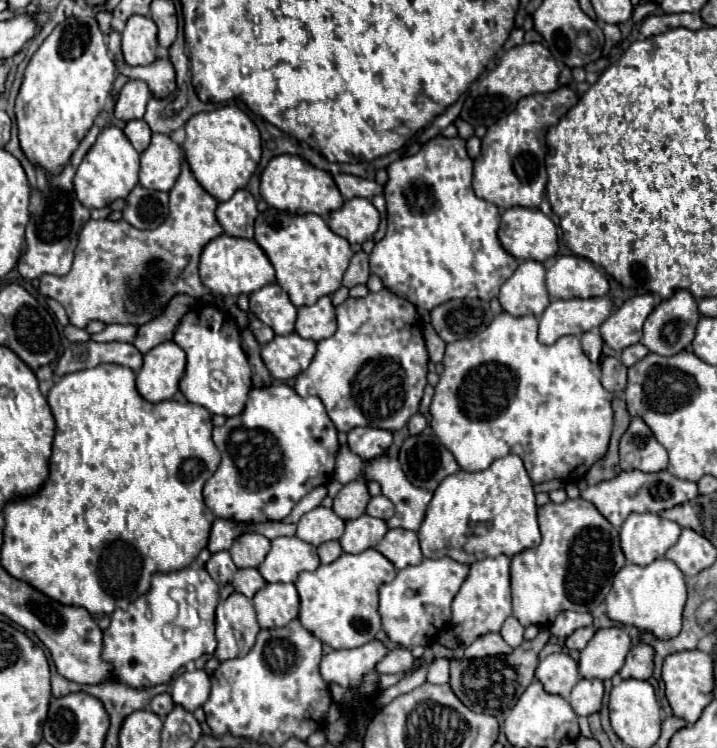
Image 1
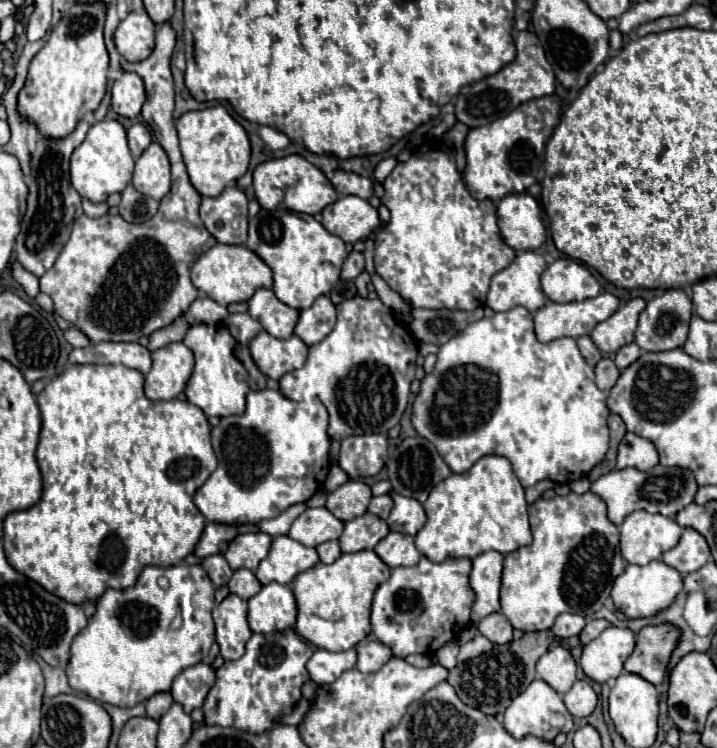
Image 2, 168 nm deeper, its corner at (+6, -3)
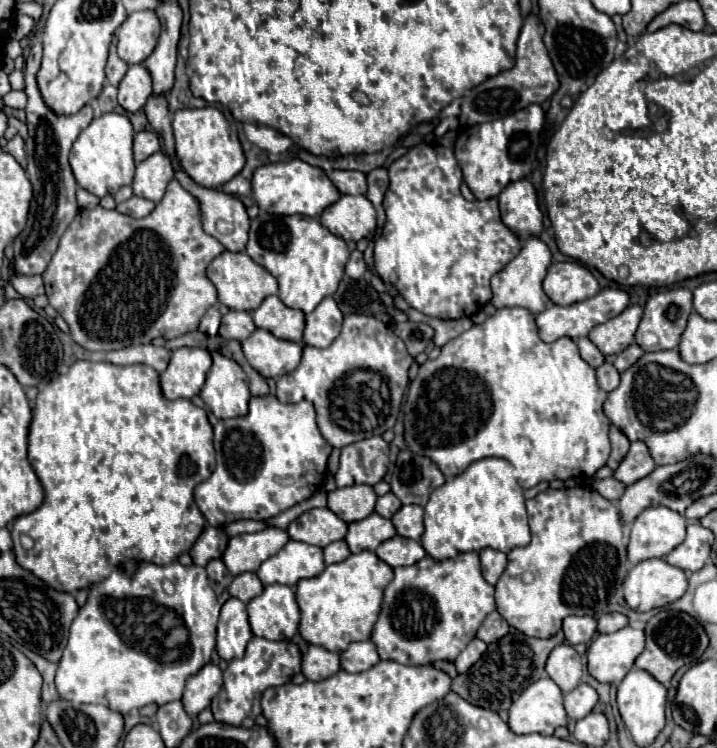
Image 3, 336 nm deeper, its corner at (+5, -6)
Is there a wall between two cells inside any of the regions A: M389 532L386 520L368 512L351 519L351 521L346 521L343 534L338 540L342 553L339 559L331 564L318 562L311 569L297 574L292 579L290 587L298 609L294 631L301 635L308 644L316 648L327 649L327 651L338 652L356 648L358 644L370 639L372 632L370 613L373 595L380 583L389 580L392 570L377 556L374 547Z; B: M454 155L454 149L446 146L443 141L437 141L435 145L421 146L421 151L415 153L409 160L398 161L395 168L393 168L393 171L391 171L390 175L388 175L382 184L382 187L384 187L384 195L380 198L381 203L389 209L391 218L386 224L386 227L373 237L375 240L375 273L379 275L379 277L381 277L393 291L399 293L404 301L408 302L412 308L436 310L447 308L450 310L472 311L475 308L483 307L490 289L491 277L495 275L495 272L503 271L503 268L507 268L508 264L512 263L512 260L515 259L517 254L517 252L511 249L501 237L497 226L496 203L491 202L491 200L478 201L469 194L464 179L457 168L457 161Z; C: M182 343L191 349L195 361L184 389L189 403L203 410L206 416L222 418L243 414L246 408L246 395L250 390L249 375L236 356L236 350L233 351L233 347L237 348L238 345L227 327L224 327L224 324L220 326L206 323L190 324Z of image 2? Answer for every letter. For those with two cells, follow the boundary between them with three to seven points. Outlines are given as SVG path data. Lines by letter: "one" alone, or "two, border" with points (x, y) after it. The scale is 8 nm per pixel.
A: two, border (373, 550), (363, 549), (342, 554)
B: one
C: one

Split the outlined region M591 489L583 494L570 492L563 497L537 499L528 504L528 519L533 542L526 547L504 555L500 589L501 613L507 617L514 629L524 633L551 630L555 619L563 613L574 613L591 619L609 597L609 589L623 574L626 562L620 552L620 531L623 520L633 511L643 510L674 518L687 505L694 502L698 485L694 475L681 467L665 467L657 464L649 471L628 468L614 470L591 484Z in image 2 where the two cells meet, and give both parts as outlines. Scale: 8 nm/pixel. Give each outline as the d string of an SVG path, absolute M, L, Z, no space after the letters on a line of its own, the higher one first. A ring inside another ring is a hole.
M661 464L645 472L633 468L614 470L608 475L599 477L590 487L588 492L603 500L603 504L606 505L607 519L617 528L630 513L638 510L674 518L675 514L694 502L698 491L698 485L691 471L681 467L665 467Z
M570 492L563 497L537 499L528 504L528 519L533 542L526 547L504 555L500 589L501 613L507 617L514 629L524 633L551 630L555 619L563 613L574 613L591 619L609 597L609 589L623 574L626 562L620 552L620 531L610 523L603 500L591 492Z

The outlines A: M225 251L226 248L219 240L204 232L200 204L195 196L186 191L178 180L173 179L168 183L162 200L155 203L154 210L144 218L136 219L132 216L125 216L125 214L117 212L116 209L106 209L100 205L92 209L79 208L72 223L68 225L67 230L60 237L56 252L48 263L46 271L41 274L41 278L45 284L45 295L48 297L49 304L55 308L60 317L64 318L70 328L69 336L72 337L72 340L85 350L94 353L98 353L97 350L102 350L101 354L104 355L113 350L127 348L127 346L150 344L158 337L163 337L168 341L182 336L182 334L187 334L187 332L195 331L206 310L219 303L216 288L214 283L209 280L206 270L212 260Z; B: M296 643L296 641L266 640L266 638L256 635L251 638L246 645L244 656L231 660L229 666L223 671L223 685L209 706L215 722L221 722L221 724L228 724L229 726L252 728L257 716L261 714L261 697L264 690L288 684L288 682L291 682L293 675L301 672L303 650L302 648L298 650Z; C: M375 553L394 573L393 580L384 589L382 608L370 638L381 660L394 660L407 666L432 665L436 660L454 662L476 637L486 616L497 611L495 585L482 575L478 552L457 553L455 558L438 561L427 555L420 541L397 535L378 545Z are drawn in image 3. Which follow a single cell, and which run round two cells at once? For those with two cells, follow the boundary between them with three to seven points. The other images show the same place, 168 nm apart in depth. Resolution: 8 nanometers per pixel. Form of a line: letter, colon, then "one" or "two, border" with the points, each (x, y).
A: one
B: one
C: two, border (427, 555), (424, 555), (410, 565), (398, 566), (393, 569)

